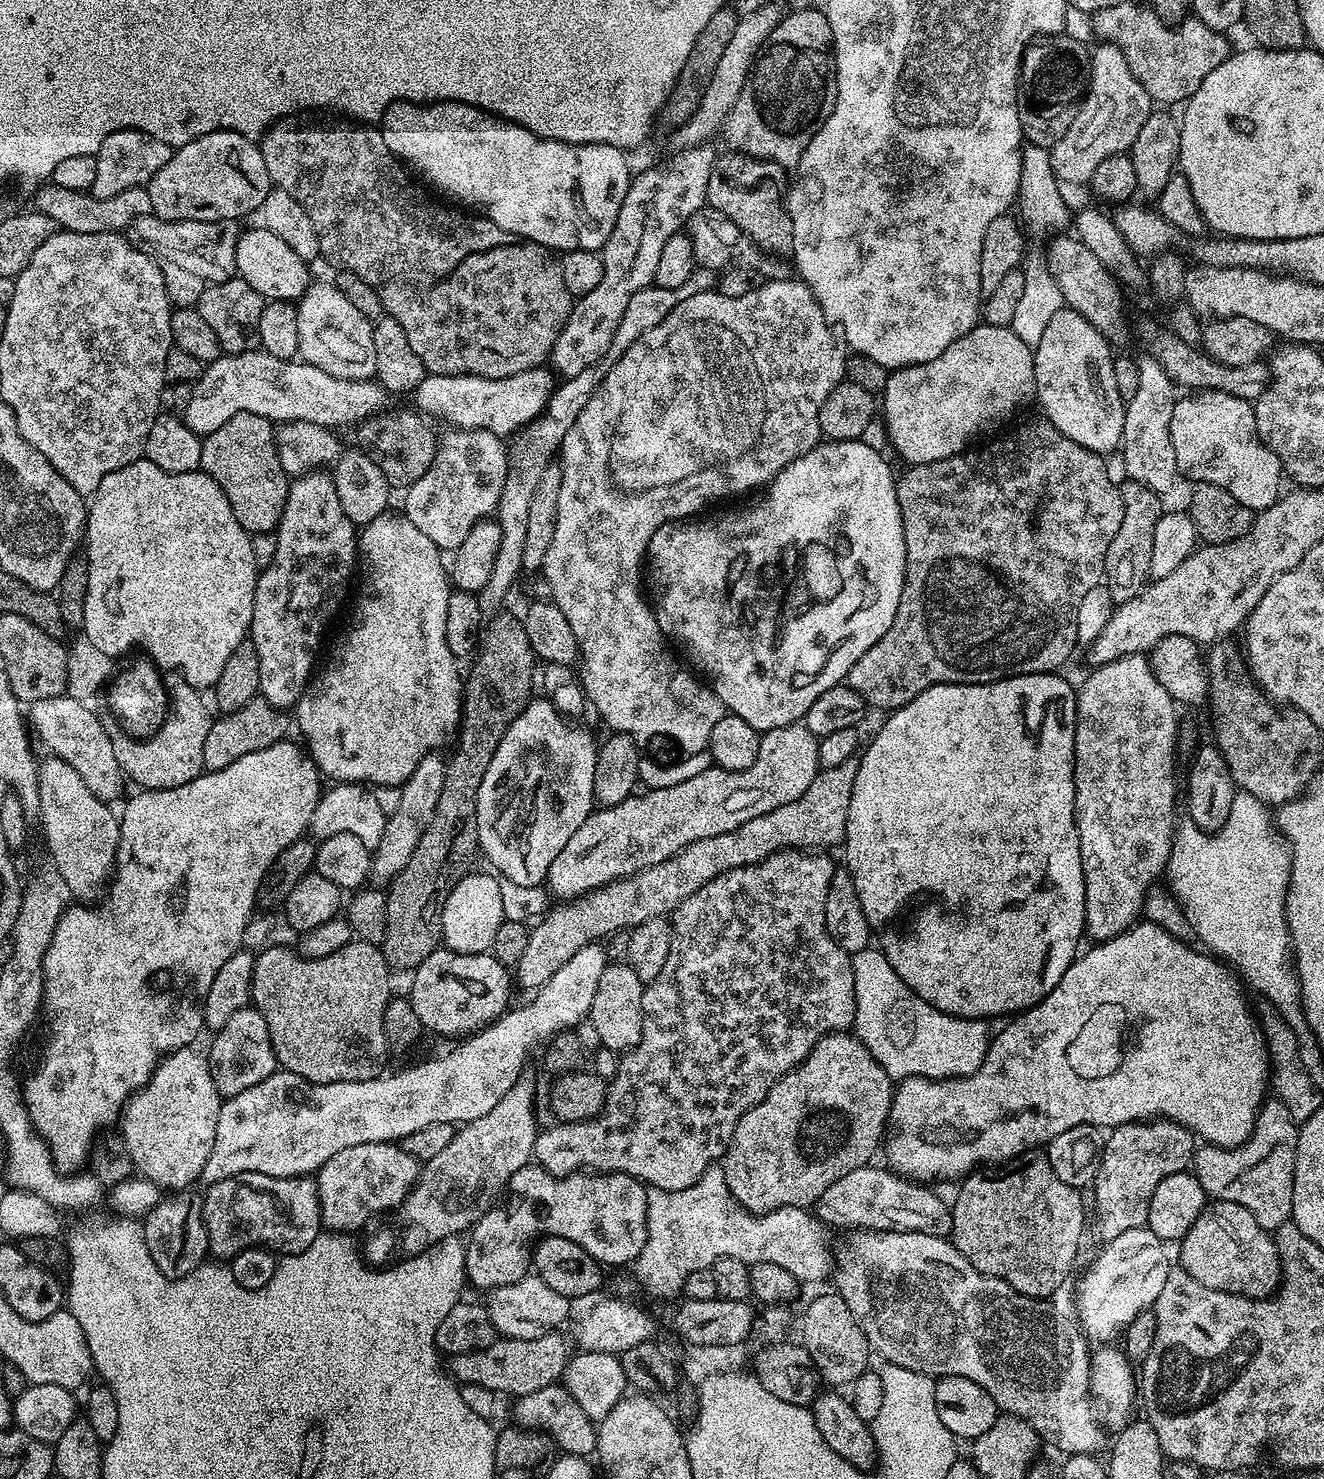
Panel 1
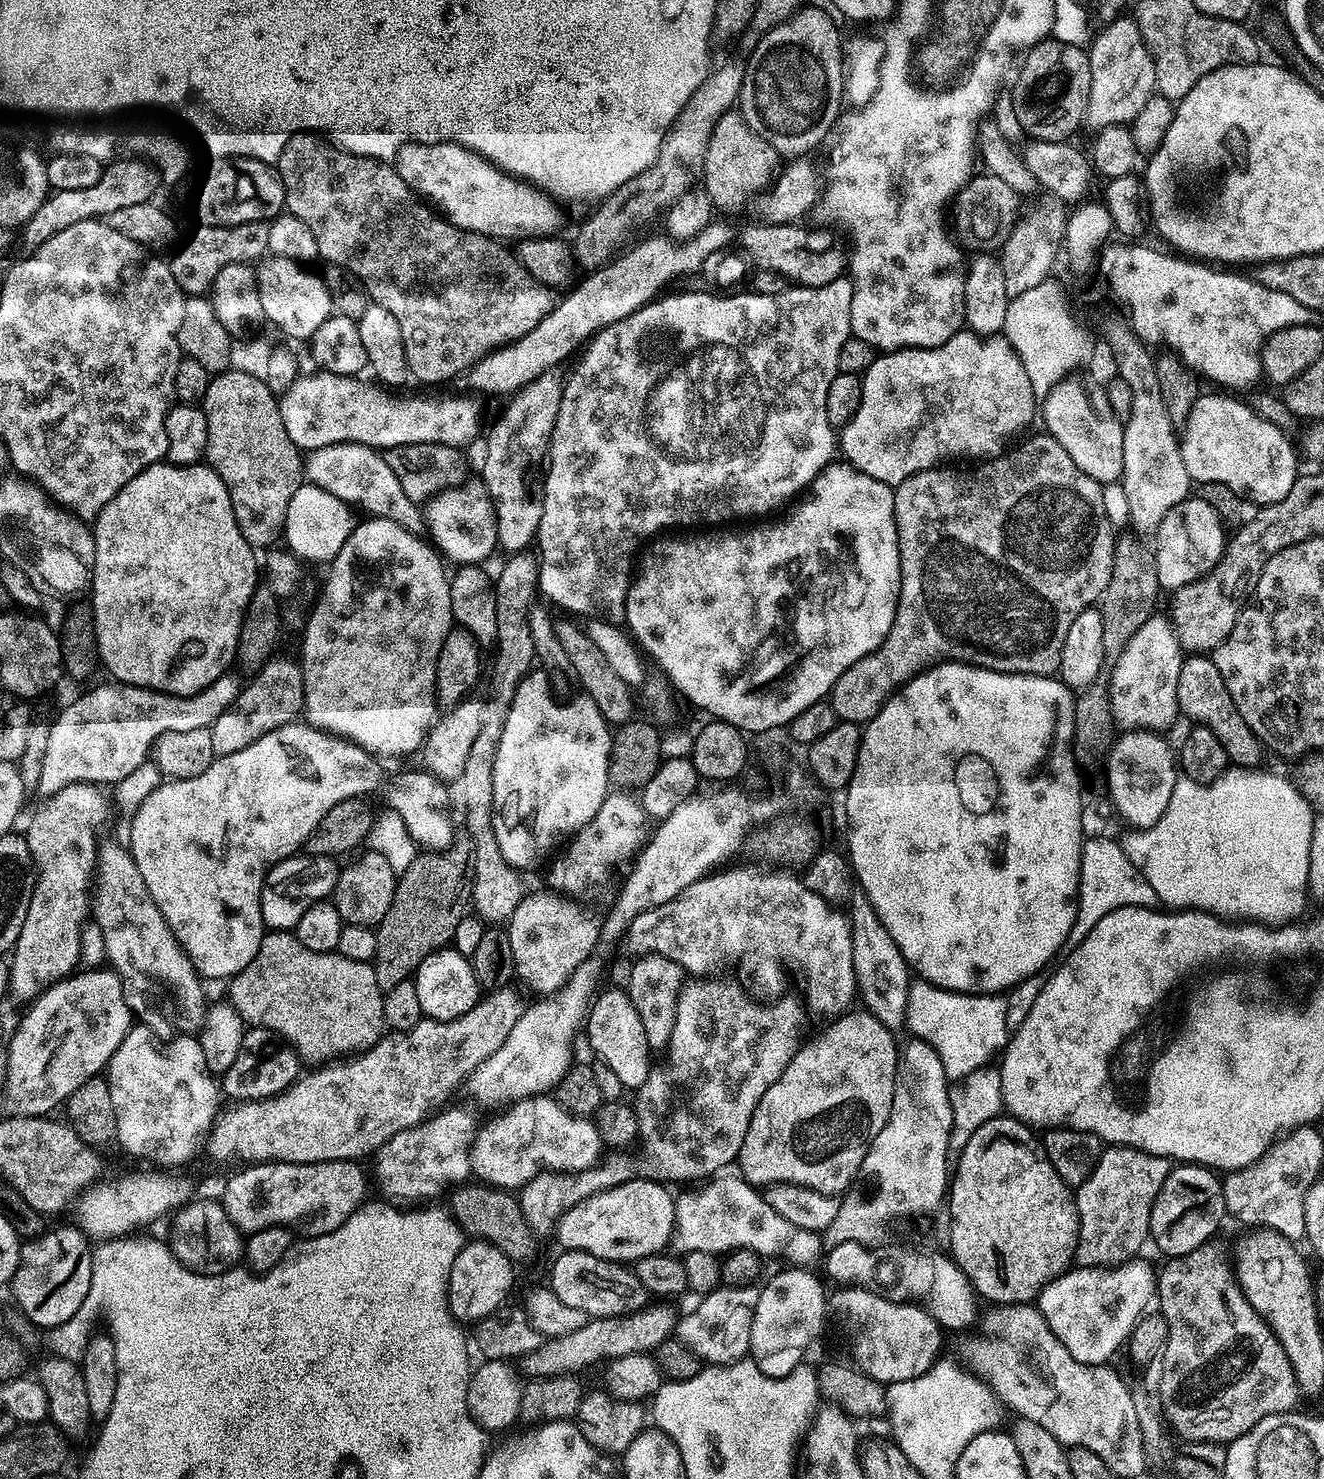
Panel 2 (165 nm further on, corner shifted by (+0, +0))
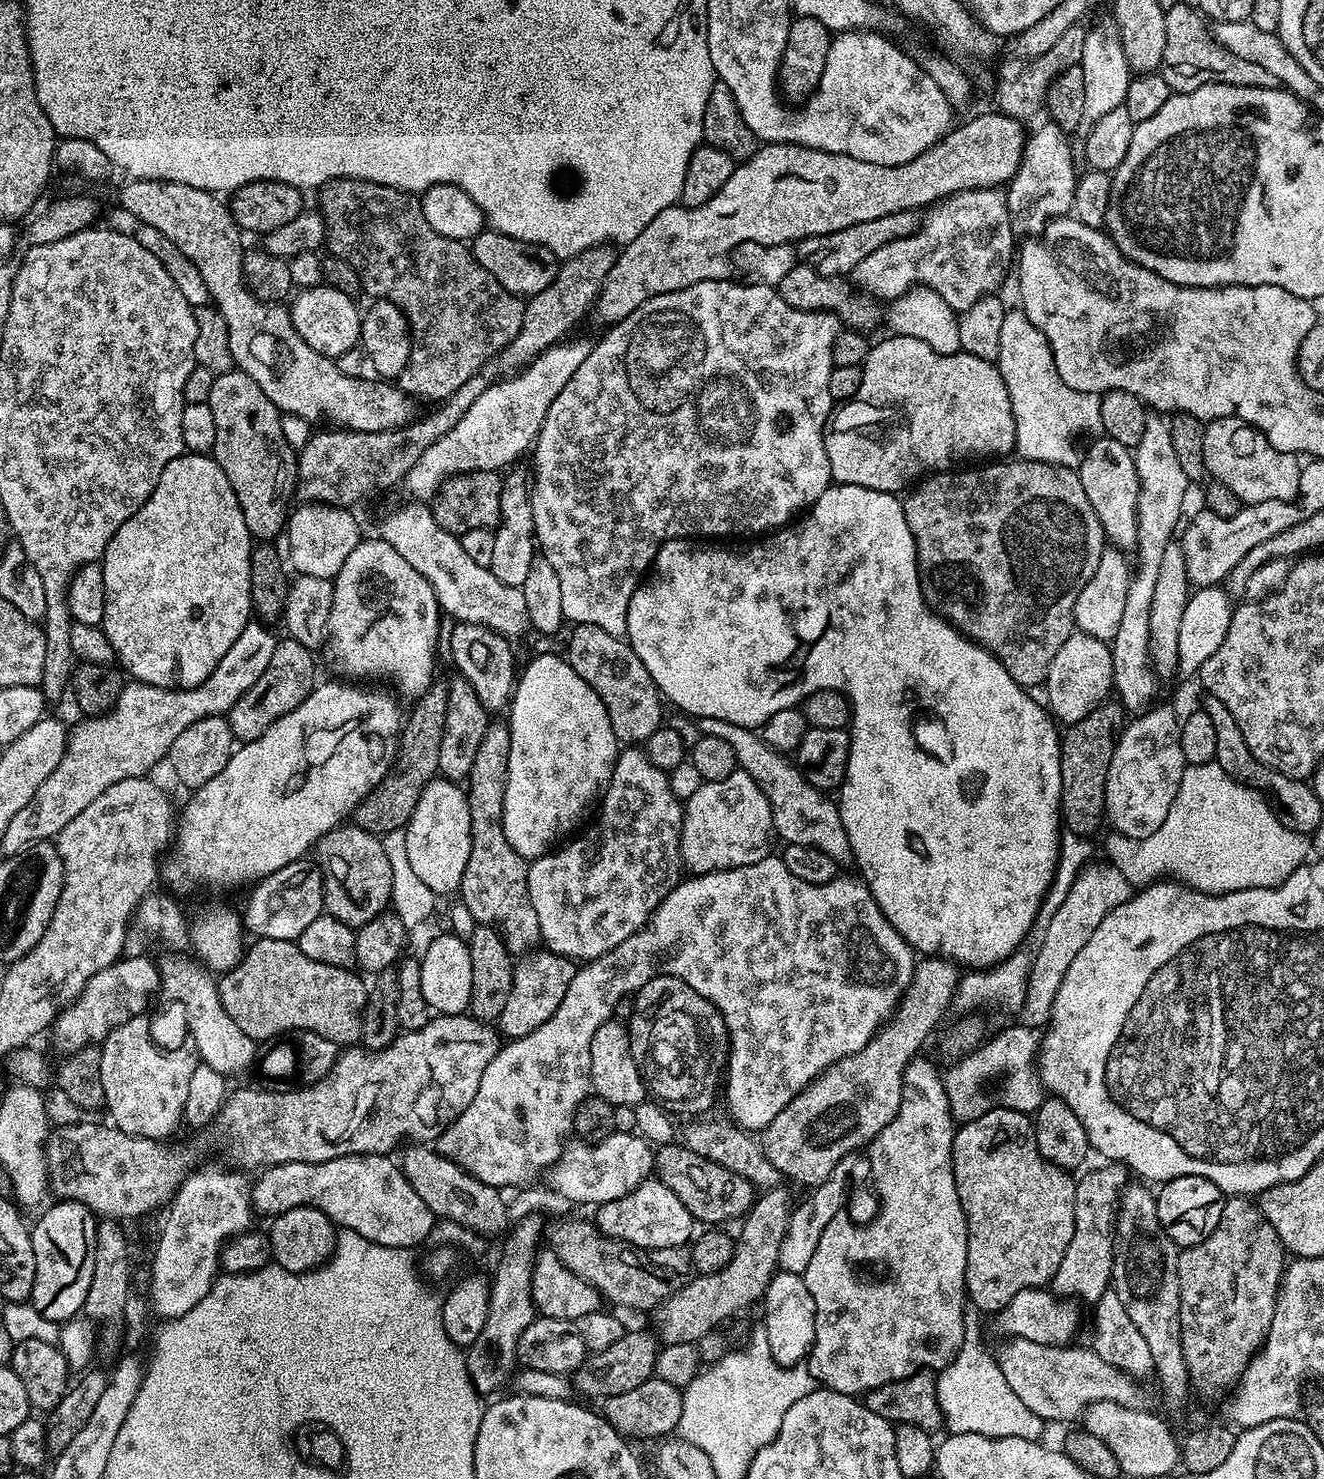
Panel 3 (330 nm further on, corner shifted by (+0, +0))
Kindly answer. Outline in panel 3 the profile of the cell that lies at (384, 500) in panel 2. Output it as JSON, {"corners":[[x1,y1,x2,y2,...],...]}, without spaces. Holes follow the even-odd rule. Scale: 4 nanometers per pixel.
{"corners":[[407,502,397,510,396,516,388,516,380,524,379,539,385,540,403,560,410,562,436,595,440,611,445,617,463,624,481,624,498,634,509,638,520,636,529,631,526,603,523,588,505,586,498,582,486,566,478,566,462,550,459,535,442,530,434,518,431,507,424,502]]}

